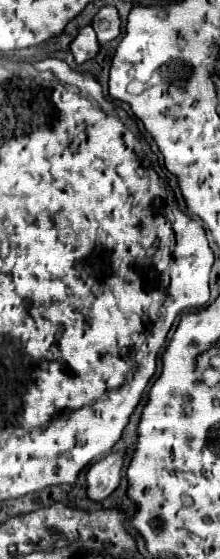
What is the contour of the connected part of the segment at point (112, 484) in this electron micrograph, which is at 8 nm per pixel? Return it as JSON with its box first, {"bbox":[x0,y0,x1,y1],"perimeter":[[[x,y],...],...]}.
{"bbox":[88,452,124,500],"perimeter":[[[124,452],[108,454],[106,458],[92,464],[88,470],[88,496],[92,500],[104,500],[110,496],[120,484],[120,470],[124,464]]]}

